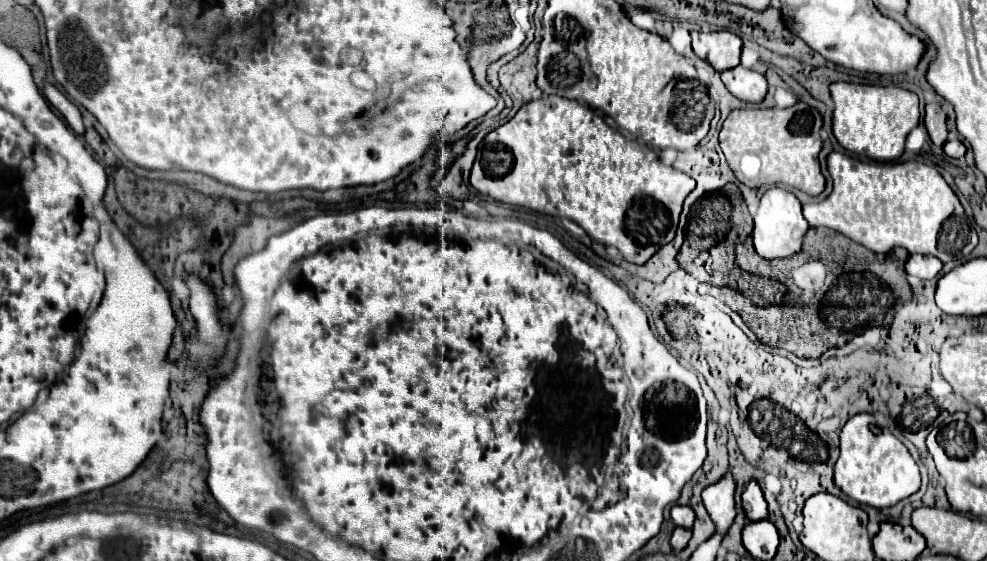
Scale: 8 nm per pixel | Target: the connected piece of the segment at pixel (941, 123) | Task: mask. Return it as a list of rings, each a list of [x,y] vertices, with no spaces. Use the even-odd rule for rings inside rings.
[[[926,104],[926,118],[924,124],[928,128],[928,134],[936,146],[942,146],[948,138],[948,126],[946,126],[946,114],[940,108],[940,104]]]

